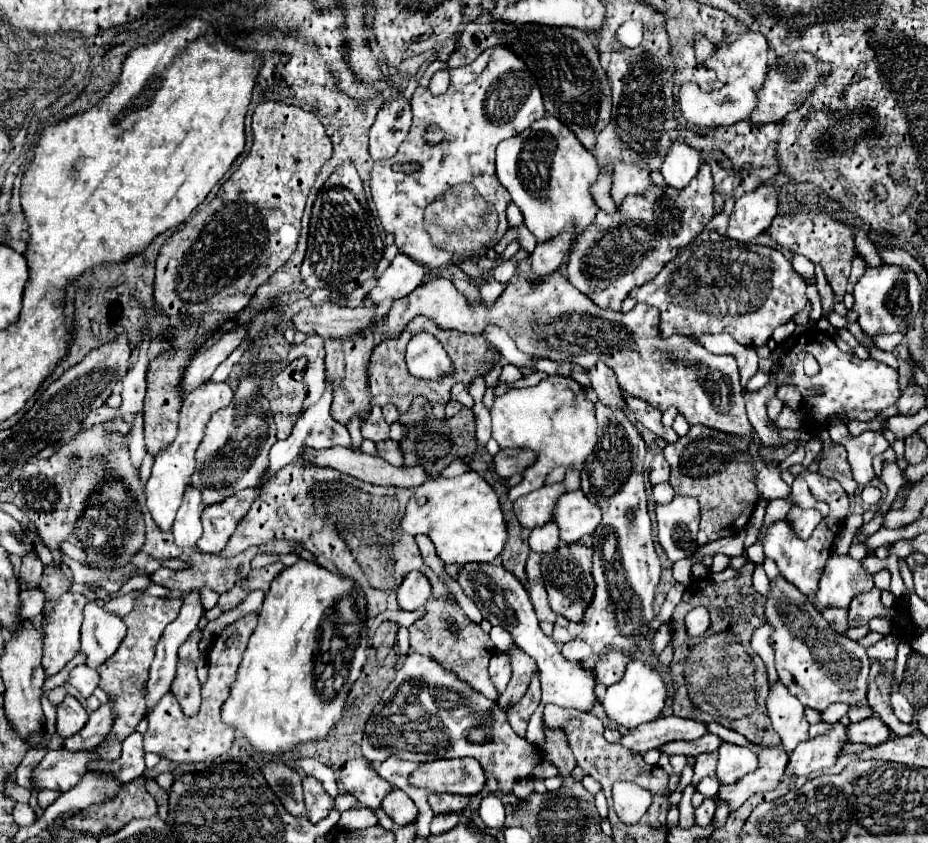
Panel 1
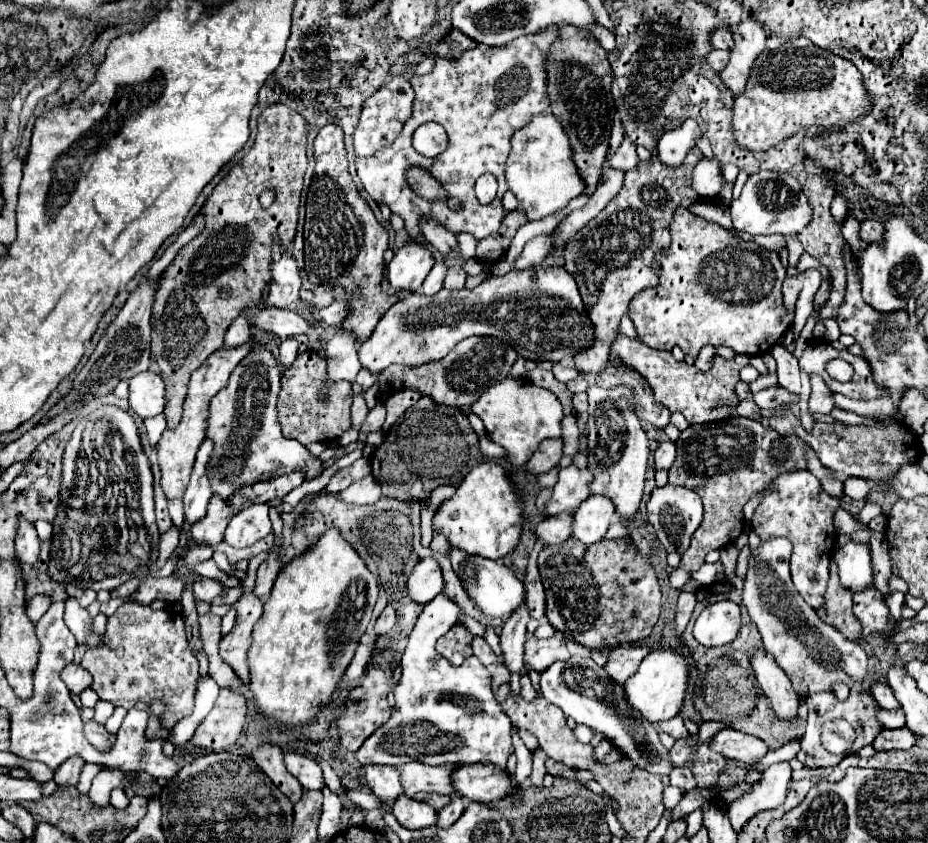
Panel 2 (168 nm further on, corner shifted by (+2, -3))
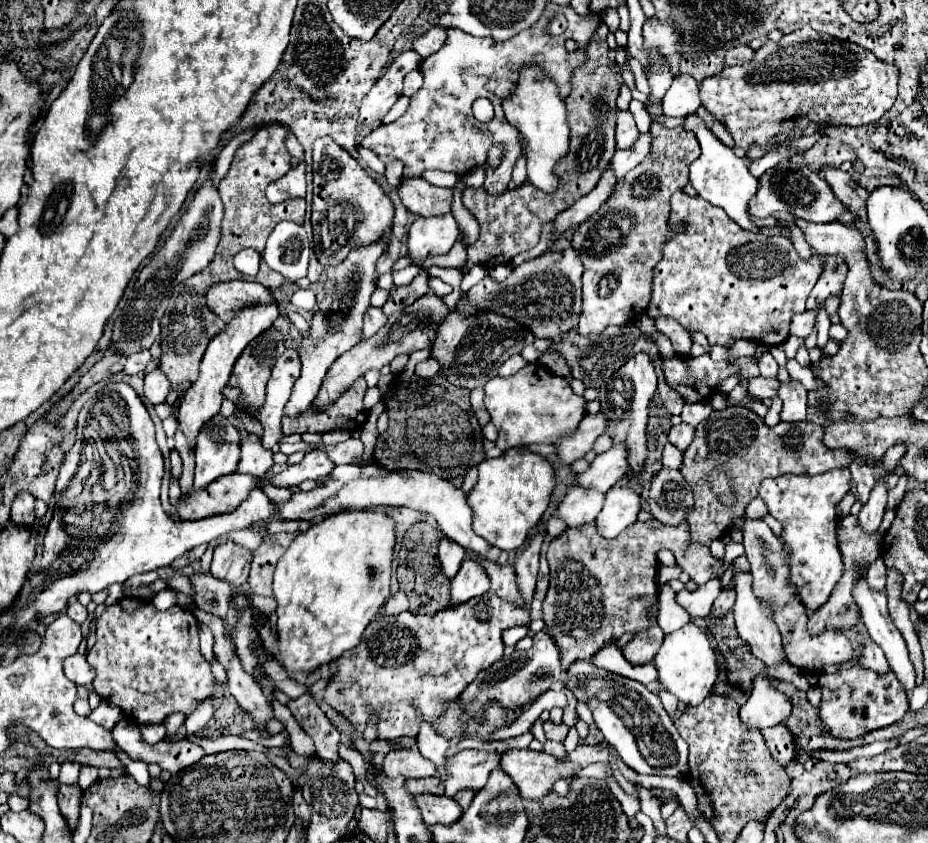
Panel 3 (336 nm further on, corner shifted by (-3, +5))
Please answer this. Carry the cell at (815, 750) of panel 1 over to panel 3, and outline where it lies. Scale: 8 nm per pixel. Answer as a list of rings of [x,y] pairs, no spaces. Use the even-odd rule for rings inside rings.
[[[853,665],[847,669],[841,669],[835,675],[823,673],[819,677],[819,687],[823,691],[821,699],[821,719],[825,729],[833,737],[859,737],[867,731],[889,727],[897,721],[901,721],[909,711],[909,699],[905,693],[905,687],[899,683],[895,673],[889,669],[885,675],[879,675],[871,669],[865,669],[861,665]]]

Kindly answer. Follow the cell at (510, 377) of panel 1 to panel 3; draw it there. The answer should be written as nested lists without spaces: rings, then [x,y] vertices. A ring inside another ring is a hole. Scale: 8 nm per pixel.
[[[513,355],[509,357],[501,367],[499,367],[499,377],[509,377],[509,375],[515,375],[523,365],[527,365],[527,361],[521,357],[521,355]]]

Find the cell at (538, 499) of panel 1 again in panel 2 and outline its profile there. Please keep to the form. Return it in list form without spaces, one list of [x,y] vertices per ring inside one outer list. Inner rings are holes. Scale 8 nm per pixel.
[[[574,465],[560,469],[558,483],[554,485],[554,493],[550,501],[546,503],[546,517],[554,517],[560,513],[574,511],[588,495],[588,483],[590,483],[590,471],[588,469],[576,469]]]

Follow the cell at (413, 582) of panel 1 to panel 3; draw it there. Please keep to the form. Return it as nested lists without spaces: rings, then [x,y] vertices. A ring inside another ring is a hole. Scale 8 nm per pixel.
[[[443,539],[439,543],[439,561],[441,561],[441,569],[447,577],[455,577],[455,573],[459,571],[461,563],[465,557],[465,549],[449,539]]]

